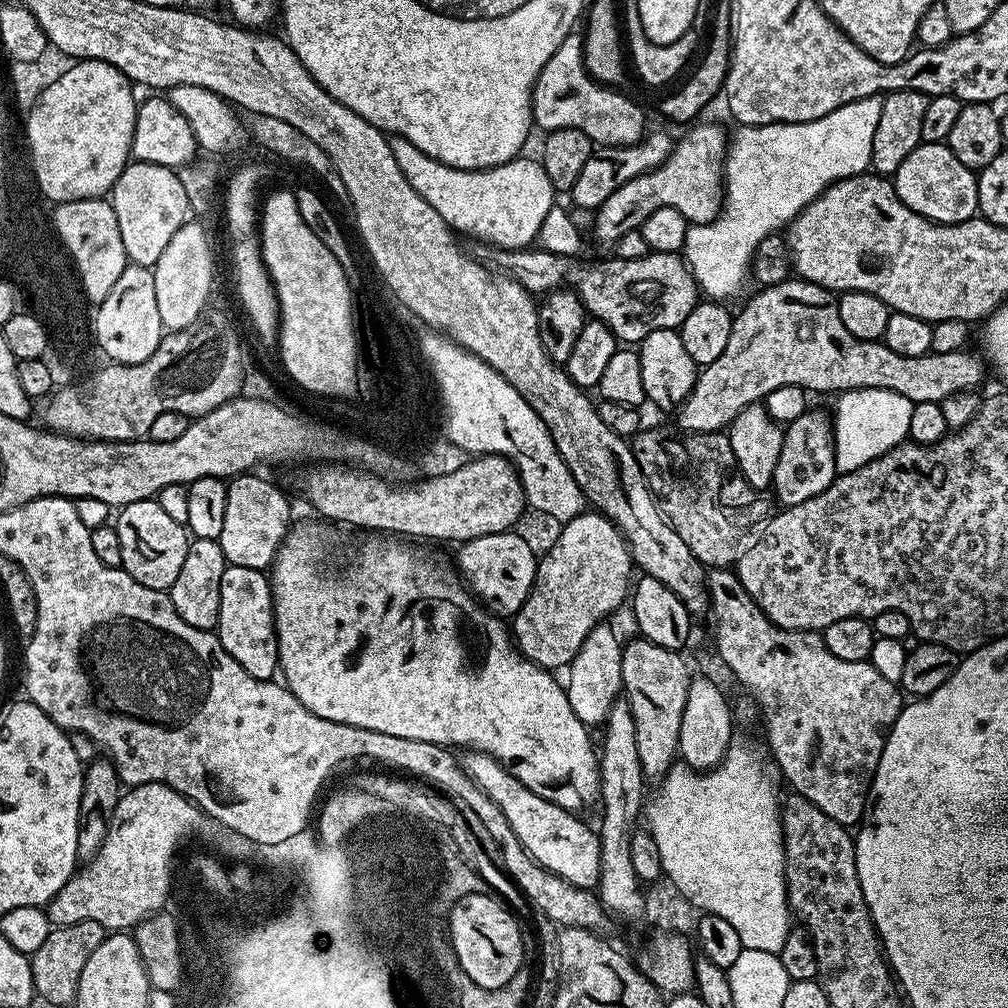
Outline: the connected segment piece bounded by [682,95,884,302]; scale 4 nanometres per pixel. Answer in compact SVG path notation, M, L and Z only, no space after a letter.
M867 96L866 98L858 98L854 102L850 102L846 106L838 106L838 110L830 110L830 114L826 114L817 120L810 122L794 122L793 124L746 124L737 127L736 133L731 133L728 142L728 151L724 157L724 207L720 209L720 215L708 224L694 224L689 227L686 234L686 242L682 249L682 256L688 265L689 271L692 272L693 278L699 291L703 293L709 301L724 302L727 296L736 296L740 292L740 287L747 280L750 280L752 271L752 259L758 250L760 243L767 236L779 233L781 230L787 229L797 214L806 206L810 206L810 202L814 202L814 198L826 191L834 182L845 180L851 176L862 176L869 171L872 162L872 143L874 142L874 130L878 130L878 118L882 118L882 106L884 105L884 96Z

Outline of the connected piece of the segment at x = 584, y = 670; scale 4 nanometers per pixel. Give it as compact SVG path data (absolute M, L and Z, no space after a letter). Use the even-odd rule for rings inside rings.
M605 622L594 626L594 630L586 636L586 642L578 650L566 669L566 691L570 707L578 715L583 724L594 728L603 725L610 710L621 699L624 683L622 682L622 640L616 637L611 623Z

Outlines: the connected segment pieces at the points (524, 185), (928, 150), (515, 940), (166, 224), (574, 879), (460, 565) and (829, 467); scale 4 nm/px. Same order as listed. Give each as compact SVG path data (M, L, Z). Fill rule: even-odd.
M401 136L389 137L388 145L397 159L406 182L426 202L430 203L448 227L457 235L466 235L480 242L484 242L496 250L522 250L527 249L538 236L539 228L542 226L546 214L556 204L556 191L542 163L528 160L521 156L512 159L502 166L480 169L478 171L466 171L463 168L446 166L437 159L430 158L424 150Z
M920 143L894 173L896 193L900 201L935 224L957 224L977 215L980 206L977 179L977 173L973 169L962 166L962 162L954 158L947 143Z
M471 893L457 899L454 904L456 905L453 906L452 913L447 913L446 923L460 968L466 970L466 974L470 974L470 978L480 988L506 986L506 982L510 982L510 978L514 978L514 974L518 974L518 970L526 964L524 936L520 933L519 922L492 894Z
M141 160L130 162L122 170L118 182L110 193L114 215L118 217L118 231L122 233L122 246L129 261L143 268L152 268L170 238L190 220L190 209L185 187L176 170Z
M465 751L462 756L462 763L464 773L496 803L498 810L502 810L502 814L506 814L506 822L510 822L510 830L514 830L514 834L518 834L518 842L522 842L524 849L547 872L552 872L555 876L560 876L566 882L570 882L579 888L592 890L597 887L599 882L600 838L595 827L592 826L591 828L590 825L583 824L577 813L567 812L562 806L554 806L554 802L546 802L546 798L538 798L538 794L534 794L534 790L526 790L526 786L522 786L522 782L518 782L518 778L514 778L514 774L510 774L507 768L504 768L491 756L486 755L485 752Z
M515 530L466 540L459 548L454 564L472 595L493 614L515 614L526 602L536 580L538 556Z
M809 410L784 428L782 454L774 466L771 491L784 508L793 508L825 492L836 479L836 443L832 440L832 422L827 415Z

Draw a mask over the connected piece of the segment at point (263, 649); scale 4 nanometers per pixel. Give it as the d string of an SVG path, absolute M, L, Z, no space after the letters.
M228 564L222 574L218 622L214 629L226 654L259 680L277 675L280 653L276 650L276 614L272 607L272 582L261 569Z

